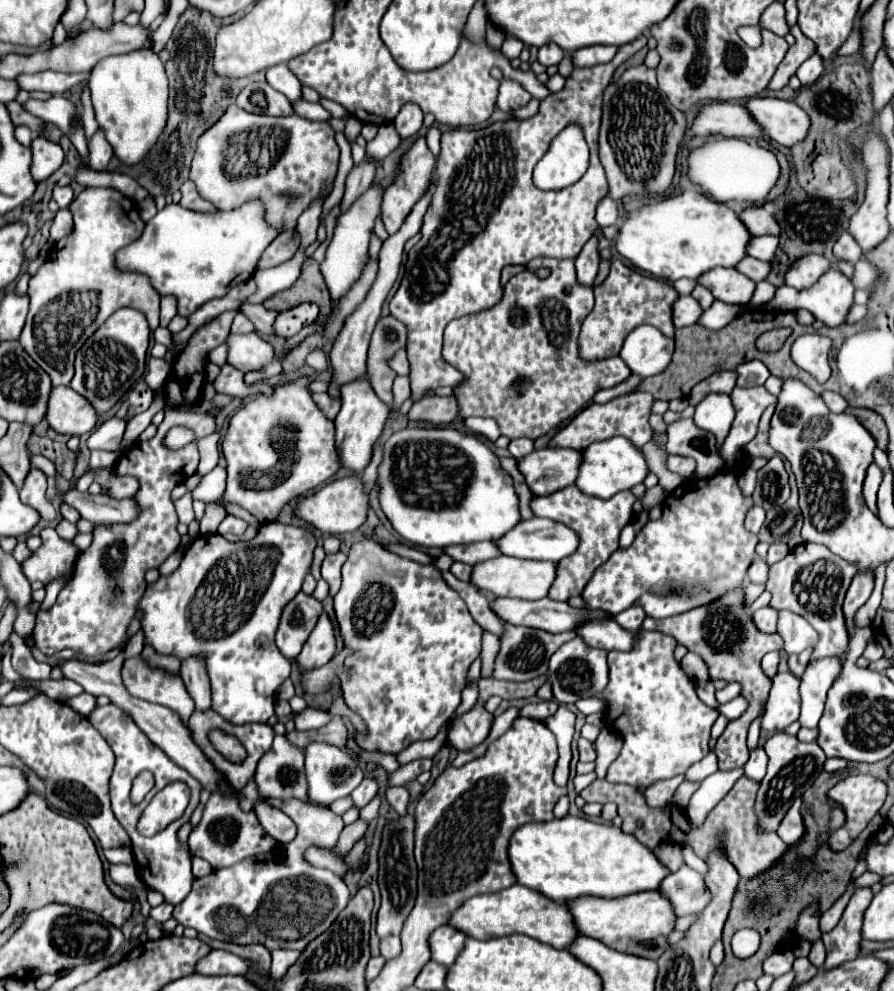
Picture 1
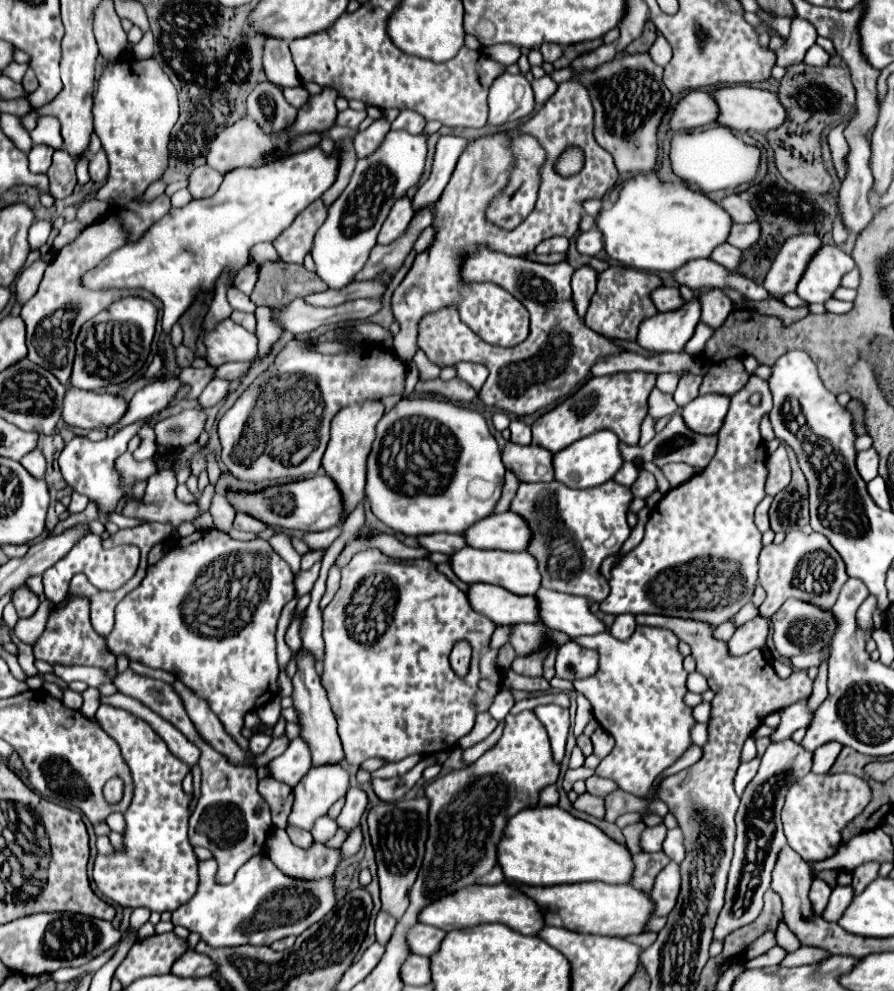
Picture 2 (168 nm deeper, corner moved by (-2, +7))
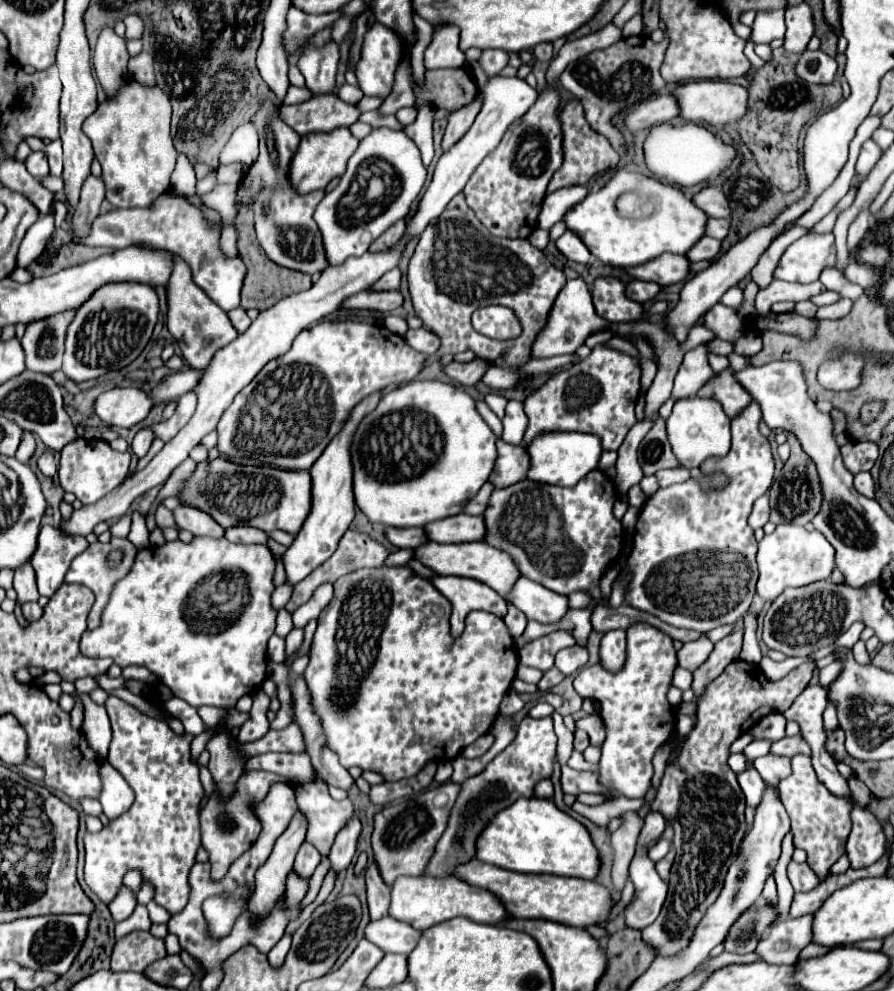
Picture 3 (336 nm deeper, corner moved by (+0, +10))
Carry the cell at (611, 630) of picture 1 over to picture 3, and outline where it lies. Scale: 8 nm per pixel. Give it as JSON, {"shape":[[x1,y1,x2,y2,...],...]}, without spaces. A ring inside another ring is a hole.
{"shape":[[524,575,518,577,506,599,528,619,536,619,540,623,556,623,568,613,568,599,564,595,552,593,544,585,530,581]]}

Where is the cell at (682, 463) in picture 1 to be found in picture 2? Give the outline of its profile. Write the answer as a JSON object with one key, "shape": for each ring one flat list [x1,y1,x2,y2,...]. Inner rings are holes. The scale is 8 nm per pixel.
{"shape":[[667,464,662,467,662,471,666,478,670,480,672,488,684,484,684,482,690,480,692,474,694,474,694,468,688,466,688,464]]}

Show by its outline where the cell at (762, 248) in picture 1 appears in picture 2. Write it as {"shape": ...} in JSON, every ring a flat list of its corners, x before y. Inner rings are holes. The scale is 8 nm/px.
{"shape":[[750,222,750,224,734,224,732,232,728,236,728,244,740,248,740,250,748,250,750,246,754,246,760,240,760,224,758,222]]}

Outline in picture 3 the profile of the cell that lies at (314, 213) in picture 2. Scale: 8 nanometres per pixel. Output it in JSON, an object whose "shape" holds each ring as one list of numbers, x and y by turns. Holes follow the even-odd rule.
{"shape":[[266,101,264,107,254,115,252,123,258,127,260,133,260,155,250,165,246,173,246,185,252,193,252,211,254,211,254,229,260,247,268,257,294,271,302,271,308,275,322,273,326,265,326,251,322,249,322,235,318,233,318,225,312,219,316,205,326,195,324,189,310,191,300,195,288,181,290,161,298,149,300,135,292,131,284,121,276,115,278,105]]}

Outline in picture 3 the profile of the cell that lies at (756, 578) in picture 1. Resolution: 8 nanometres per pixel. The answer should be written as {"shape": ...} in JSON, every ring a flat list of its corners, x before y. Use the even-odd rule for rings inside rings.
{"shape":[[746,613,742,621,744,621,744,645,740,651,740,659,746,663,758,665,762,659,762,653,756,639,756,613]]}

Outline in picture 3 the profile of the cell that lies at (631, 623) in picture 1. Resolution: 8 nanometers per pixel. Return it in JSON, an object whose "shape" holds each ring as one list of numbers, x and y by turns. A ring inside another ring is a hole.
{"shape":[[622,629,608,631,600,641,600,665,610,671,618,673,626,661,626,633]]}

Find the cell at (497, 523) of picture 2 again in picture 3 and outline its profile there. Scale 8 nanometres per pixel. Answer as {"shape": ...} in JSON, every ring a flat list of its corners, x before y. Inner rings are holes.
{"shape":[[458,513,454,517,444,517,442,521,432,521,422,527,426,537,436,543,466,543,480,541,486,533,482,517,472,517]]}

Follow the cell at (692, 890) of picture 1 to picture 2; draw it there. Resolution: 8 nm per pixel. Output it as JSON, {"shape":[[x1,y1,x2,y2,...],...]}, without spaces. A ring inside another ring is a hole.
{"shape":[[670,862,656,878,654,888,650,896,656,902,656,916,668,916,672,908,676,906,680,894,680,866,676,862]]}

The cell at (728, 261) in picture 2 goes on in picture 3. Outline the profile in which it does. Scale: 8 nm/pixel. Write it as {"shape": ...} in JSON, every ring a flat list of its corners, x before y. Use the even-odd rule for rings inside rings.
{"shape":[[702,237,702,241,698,241,698,245,694,245,694,249,686,253,686,257,692,263,696,263,696,261,712,261,718,253,720,253,720,241,712,237]]}

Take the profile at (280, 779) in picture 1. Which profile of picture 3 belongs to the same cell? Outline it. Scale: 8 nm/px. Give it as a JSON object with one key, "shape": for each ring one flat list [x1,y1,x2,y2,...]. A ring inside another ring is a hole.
{"shape":[[262,689,256,691,252,697,254,697,254,705,250,709,250,717,238,729,238,735,236,735,236,741,240,741,240,743,256,741,256,739,264,737,266,731,270,729,268,727,268,719,266,719,266,711,268,711,268,705,270,705,270,697]]}

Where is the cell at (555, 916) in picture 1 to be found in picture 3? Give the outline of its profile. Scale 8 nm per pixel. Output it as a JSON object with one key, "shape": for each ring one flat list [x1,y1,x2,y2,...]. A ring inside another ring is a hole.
{"shape":[[430,875,398,877,390,887,388,915,398,921,406,921,408,925,420,931,454,917,466,917,476,923,490,923,490,925,498,925,502,923,502,919,508,917,498,899,494,899,494,895,490,895,486,889,462,883,458,881,458,877,430,877]]}

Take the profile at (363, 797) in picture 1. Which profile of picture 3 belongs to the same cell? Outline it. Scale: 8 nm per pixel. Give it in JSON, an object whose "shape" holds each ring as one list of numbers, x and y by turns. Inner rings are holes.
{"shape":[[352,817,348,821,348,825,338,833,338,837,336,837,334,845,332,845,332,851,328,855,332,871,340,873,340,871,344,871,350,865,350,861,352,861,352,857,356,853,356,843,358,843,360,829,362,827,360,827,358,817]]}

